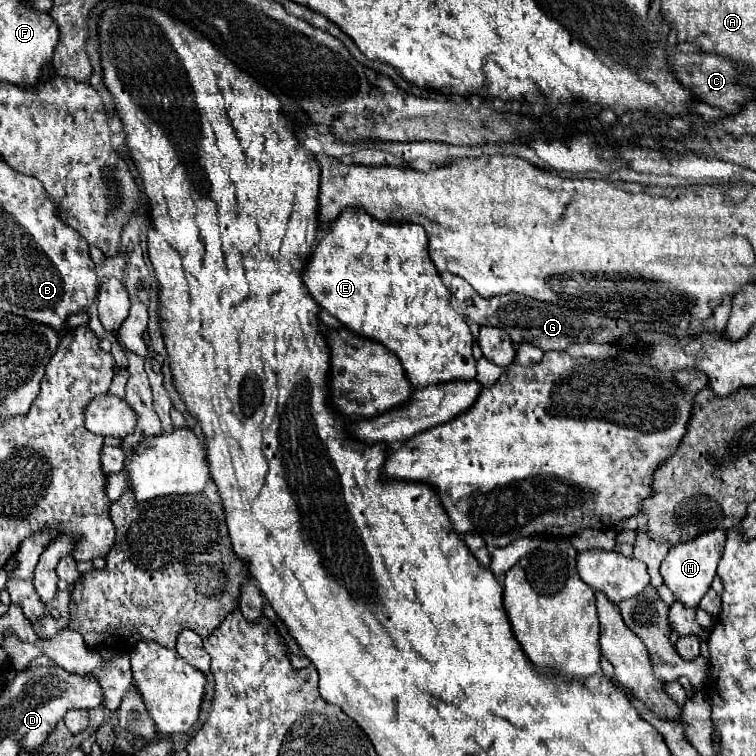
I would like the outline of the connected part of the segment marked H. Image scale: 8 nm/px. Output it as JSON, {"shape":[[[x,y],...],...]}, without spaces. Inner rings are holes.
{"shape":[[[716,529],[710,533],[698,535],[694,541],[686,541],[686,543],[670,547],[668,555],[664,557],[662,569],[660,569],[660,573],[664,577],[664,585],[668,585],[668,589],[672,589],[672,593],[674,593],[674,597],[678,601],[682,601],[686,607],[698,607],[700,599],[710,589],[710,583],[716,575],[718,561],[722,557],[724,543],[726,543],[726,531]]]}

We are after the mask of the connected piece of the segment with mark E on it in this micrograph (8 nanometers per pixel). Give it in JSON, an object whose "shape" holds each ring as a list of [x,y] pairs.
{"shape":[[[344,209],[318,241],[318,247],[306,265],[304,281],[316,303],[350,331],[370,337],[394,351],[416,389],[476,377],[476,359],[472,357],[474,337],[464,317],[454,311],[450,291],[434,265],[430,265],[430,257],[426,257],[426,231],[420,225],[386,225],[374,221],[368,213],[362,213],[362,209]]]}

